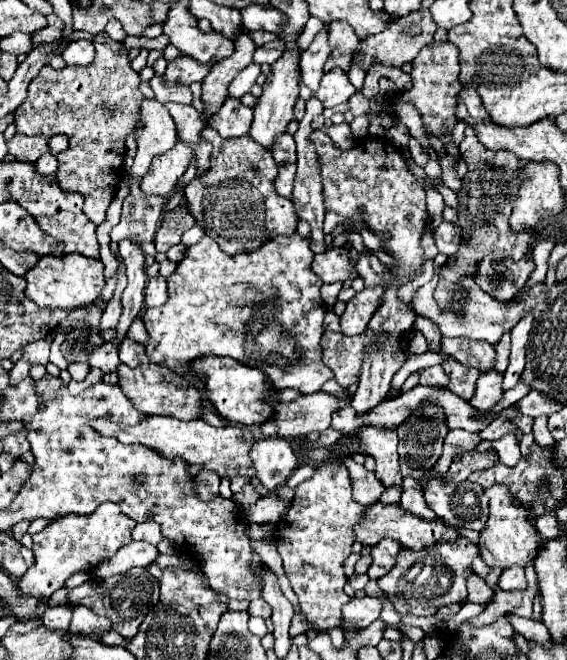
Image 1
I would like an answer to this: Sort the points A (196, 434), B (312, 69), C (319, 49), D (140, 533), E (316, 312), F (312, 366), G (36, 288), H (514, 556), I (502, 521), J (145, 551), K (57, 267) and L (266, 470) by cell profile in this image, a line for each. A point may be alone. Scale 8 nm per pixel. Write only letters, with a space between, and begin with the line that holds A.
A
B C
D
E F
G K
H I
J
L

